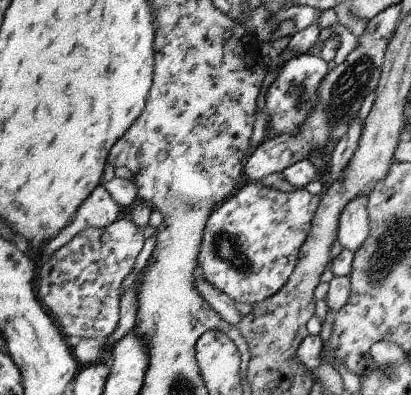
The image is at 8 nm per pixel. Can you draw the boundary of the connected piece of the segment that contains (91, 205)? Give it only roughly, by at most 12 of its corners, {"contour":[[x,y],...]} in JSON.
{"contour":[[99,186],[83,202],[76,222],[48,244],[54,254],[84,229],[118,221],[120,205]]}

